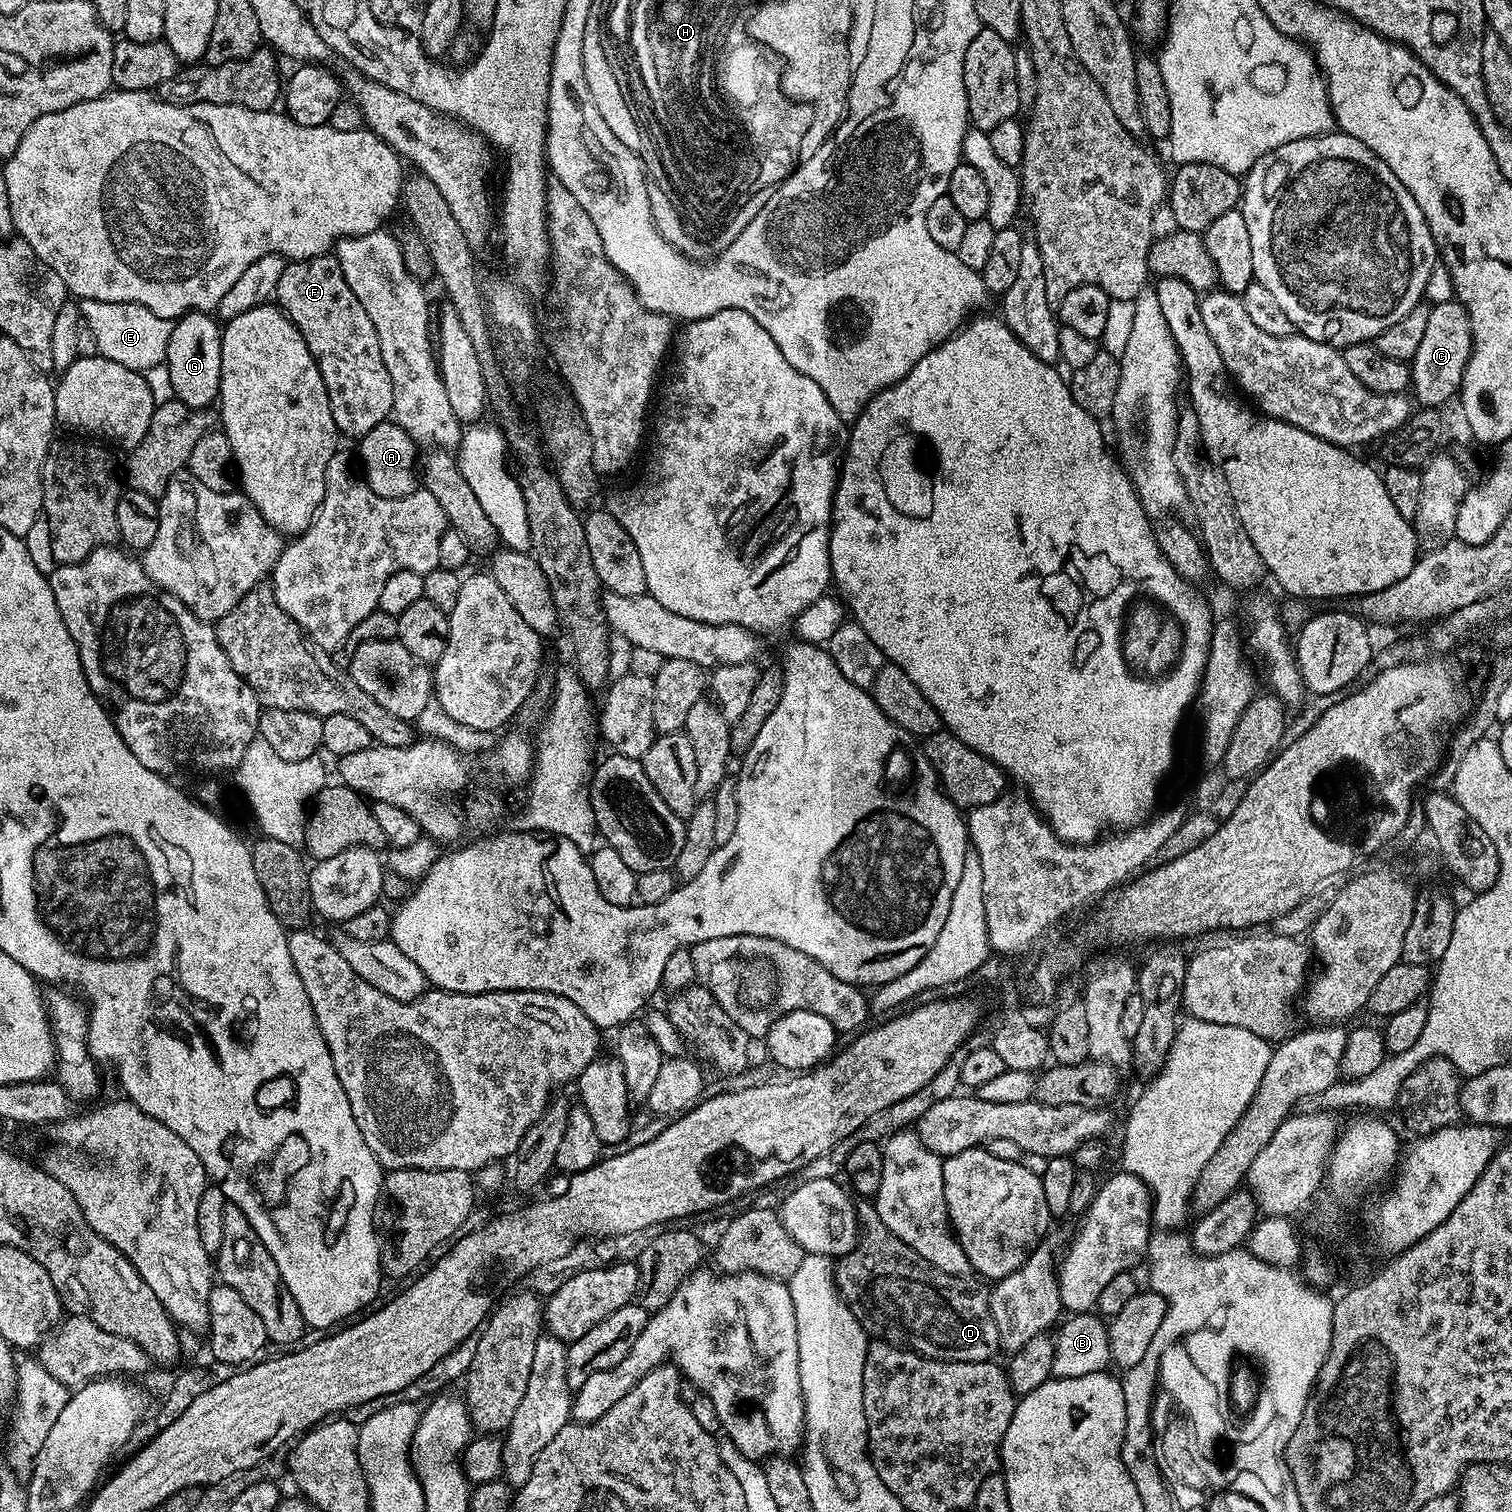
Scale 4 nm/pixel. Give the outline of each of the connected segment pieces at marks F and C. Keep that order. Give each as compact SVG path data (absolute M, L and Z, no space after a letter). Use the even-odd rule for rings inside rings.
M335 255L285 263L274 300L300 331L316 360L328 391L337 433L341 437L359 438L370 434L374 426L385 423L392 416L394 386L386 362L382 362L382 346L378 346L374 322L370 322L370 314L362 310L362 302L354 298L354 290L346 286L342 266Z
M1459 300L1432 305L1430 319L1418 354L1410 362L1410 390L1417 405L1425 408L1439 409L1448 399L1455 397L1460 391L1460 383L1472 353L1472 327L1470 314Z

